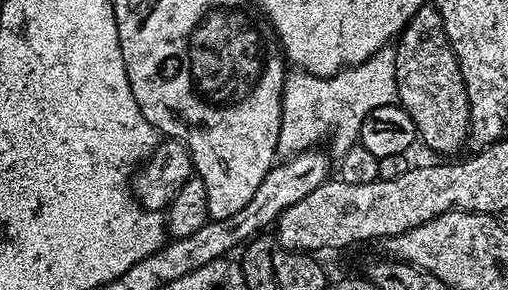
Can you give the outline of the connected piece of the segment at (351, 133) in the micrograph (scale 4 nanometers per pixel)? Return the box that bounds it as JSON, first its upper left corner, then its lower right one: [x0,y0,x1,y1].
[277,46,397,157]

